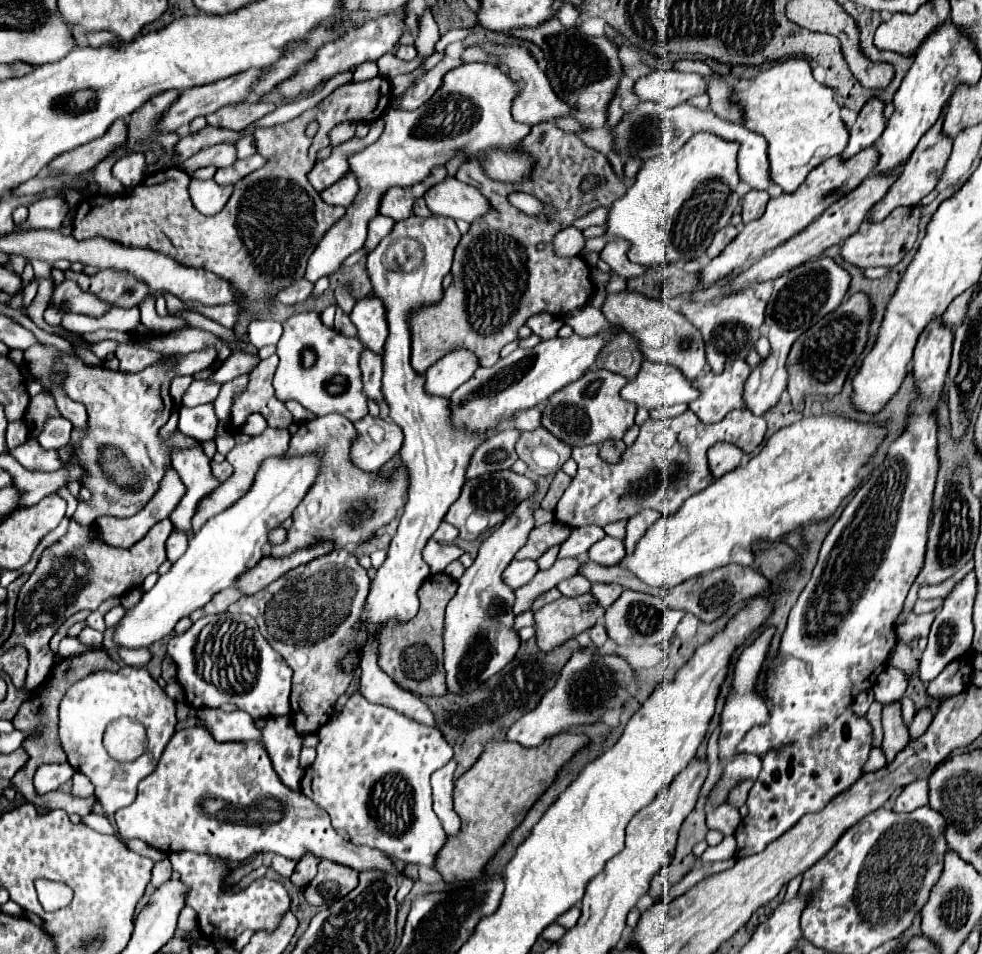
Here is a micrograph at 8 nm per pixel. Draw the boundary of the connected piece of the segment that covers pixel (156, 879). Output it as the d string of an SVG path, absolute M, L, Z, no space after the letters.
M168 858L162 862L156 862L152 868L152 886L160 888L166 880L170 880L170 874L172 874L172 866L170 866Z

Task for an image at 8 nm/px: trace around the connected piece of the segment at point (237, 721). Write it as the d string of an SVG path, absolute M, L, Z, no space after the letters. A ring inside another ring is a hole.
M212 708L198 710L198 718L204 720L206 728L214 734L218 742L261 741L261 732L254 724L254 718L244 710L222 712Z

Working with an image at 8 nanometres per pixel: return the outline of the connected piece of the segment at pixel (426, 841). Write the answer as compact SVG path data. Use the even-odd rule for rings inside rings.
M354 690L340 716L318 730L318 738L318 756L314 764L306 768L300 790L330 814L334 830L346 832L350 842L358 846L384 850L392 858L406 864L418 862L424 866L434 866L438 852L444 848L448 838L432 810L430 776L446 766L454 756L452 746L442 738L442 734L434 726L416 722L394 708L372 704L362 696L360 690Z

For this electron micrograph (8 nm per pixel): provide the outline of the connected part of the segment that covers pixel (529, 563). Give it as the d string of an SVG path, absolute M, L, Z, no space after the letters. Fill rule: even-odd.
M514 560L502 576L506 578L506 584L516 590L520 586L526 586L536 572L538 572L536 560Z

